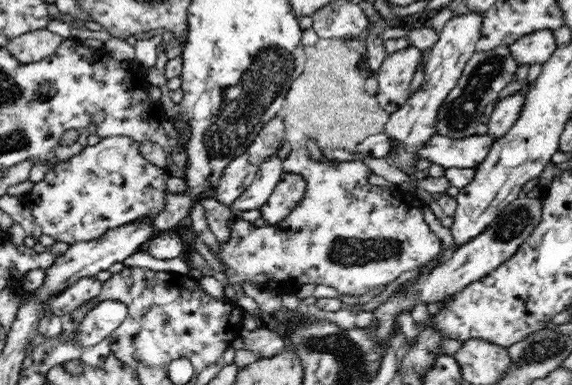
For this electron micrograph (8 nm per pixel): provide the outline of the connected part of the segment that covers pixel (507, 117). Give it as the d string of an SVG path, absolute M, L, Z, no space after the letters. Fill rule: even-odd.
M524 89L522 93L505 97L494 106L489 123L487 123L487 134L492 135L493 140L501 139L501 136L507 134L517 122L525 105L527 90Z

